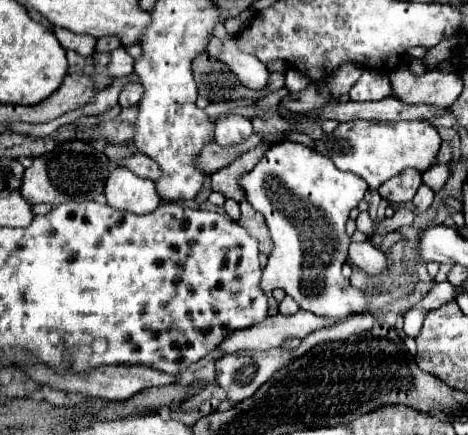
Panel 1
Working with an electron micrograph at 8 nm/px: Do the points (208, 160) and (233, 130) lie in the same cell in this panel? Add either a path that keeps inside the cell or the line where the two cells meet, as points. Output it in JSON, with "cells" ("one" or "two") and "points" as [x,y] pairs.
{"cells":"two","points":[[214,140],[219,145],[222,146],[236,145],[237,143],[242,143],[245,139],[248,139],[254,132]]}

